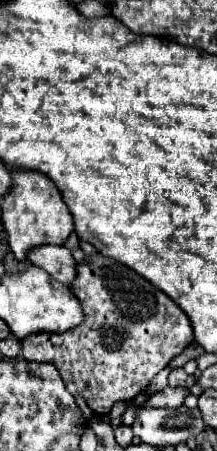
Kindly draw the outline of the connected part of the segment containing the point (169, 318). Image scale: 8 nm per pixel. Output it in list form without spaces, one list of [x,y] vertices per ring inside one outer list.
[[[101,253],[77,263],[77,269],[77,279],[71,285],[71,291],[81,301],[85,313],[83,323],[63,335],[29,335],[21,341],[21,353],[27,361],[51,361],[59,369],[71,395],[83,395],[95,415],[107,415],[117,401],[135,399],[175,355],[191,345],[193,327],[181,307],[133,269],[103,257]]]

